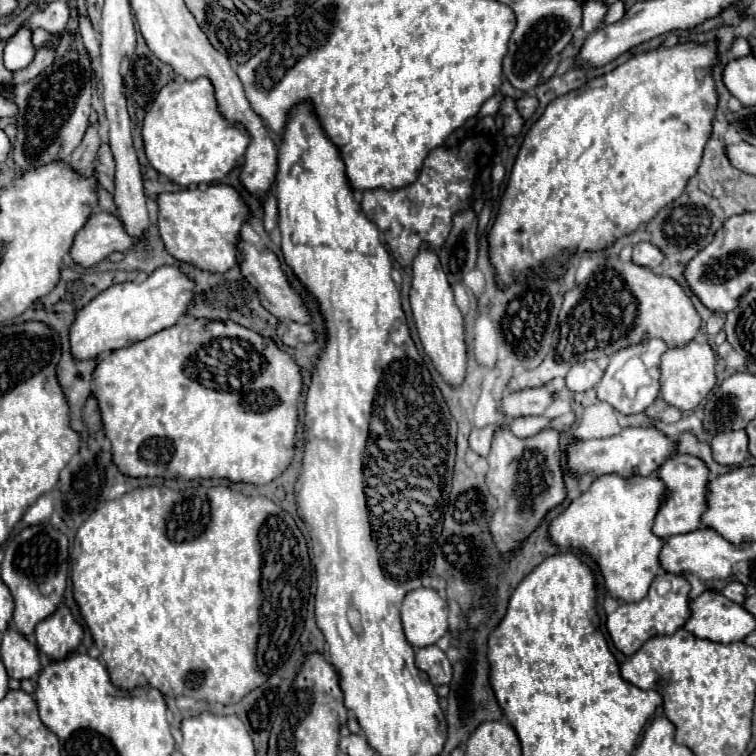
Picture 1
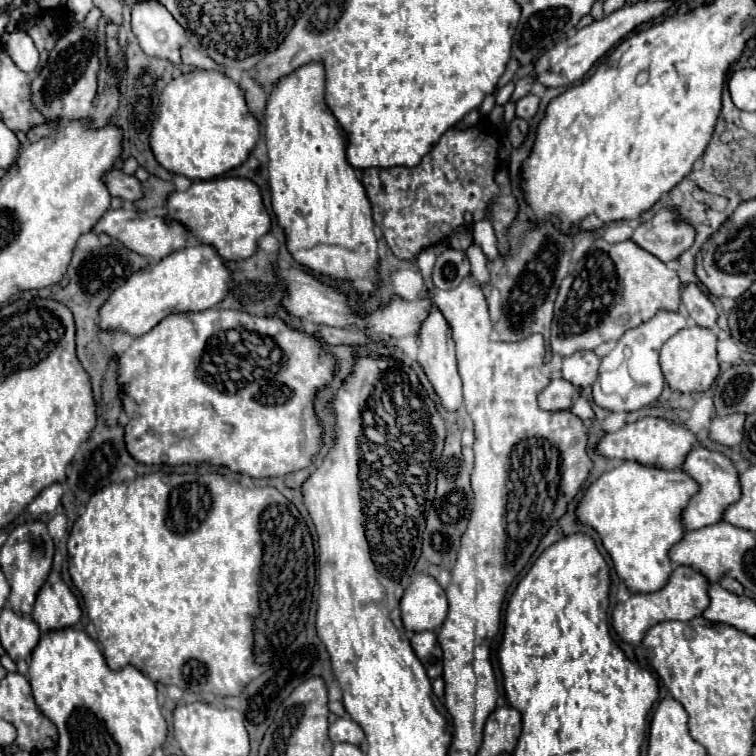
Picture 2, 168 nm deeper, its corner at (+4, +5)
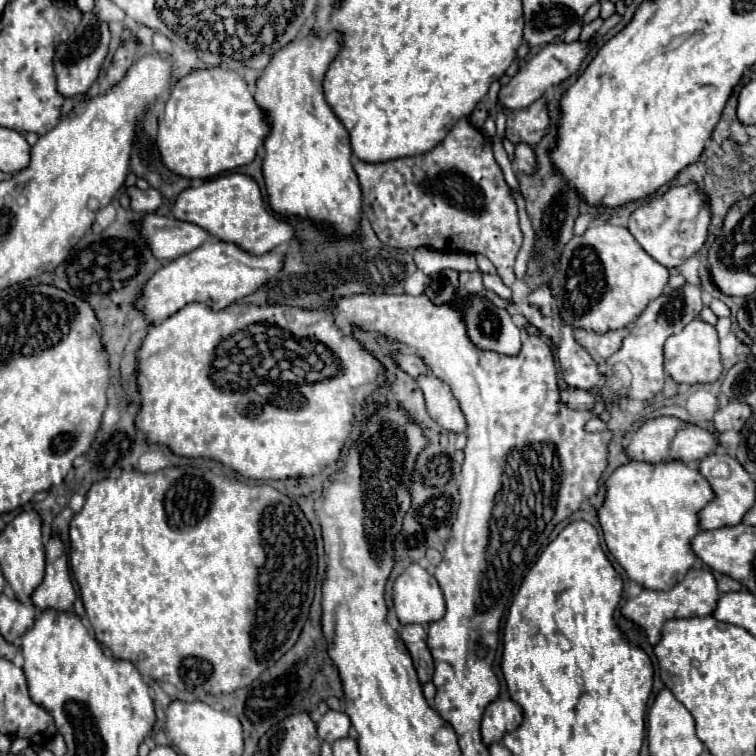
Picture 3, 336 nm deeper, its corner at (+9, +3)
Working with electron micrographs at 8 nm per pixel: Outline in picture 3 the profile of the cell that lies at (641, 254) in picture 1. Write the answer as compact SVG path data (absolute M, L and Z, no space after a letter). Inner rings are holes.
M696 184L674 186L664 196L652 198L646 206L632 212L628 220L628 230L636 242L662 266L674 268L682 260L694 256L706 242L710 226L710 210L704 194L698 192Z

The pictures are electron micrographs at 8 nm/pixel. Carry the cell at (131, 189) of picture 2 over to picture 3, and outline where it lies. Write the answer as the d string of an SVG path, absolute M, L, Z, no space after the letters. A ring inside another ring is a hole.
M126 186L124 192L130 198L130 208L134 212L140 214L148 214L154 212L160 204L162 204L162 194L156 188L148 188L148 190L140 190L138 186Z

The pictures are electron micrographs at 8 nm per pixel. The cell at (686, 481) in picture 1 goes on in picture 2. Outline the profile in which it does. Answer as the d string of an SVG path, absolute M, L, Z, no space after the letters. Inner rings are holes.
M697 446L697 448L693 448L689 452L689 456L687 456L687 460L683 462L681 468L689 476L693 476L699 482L699 486L701 486L701 490L691 498L689 506L683 510L683 526L687 530L697 530L697 528L721 522L725 510L733 502L737 502L741 498L741 484L739 484L739 470L737 470L737 466L721 452Z

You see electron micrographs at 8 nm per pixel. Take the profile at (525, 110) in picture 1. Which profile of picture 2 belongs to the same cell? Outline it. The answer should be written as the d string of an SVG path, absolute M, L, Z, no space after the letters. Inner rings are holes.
M527 94L517 102L517 118L529 120L537 114L537 110L539 110L539 98L535 94Z

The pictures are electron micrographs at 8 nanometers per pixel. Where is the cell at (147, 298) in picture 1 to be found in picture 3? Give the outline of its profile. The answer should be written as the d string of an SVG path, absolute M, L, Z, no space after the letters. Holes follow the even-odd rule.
M206 240L200 248L182 254L162 268L158 268L140 290L138 298L134 300L134 308L144 314L150 324L160 324L180 308L190 302L204 302L212 310L222 310L228 304L252 294L260 288L268 278L276 276L282 268L282 254L268 252L264 256L250 256L242 252L238 246L220 242L220 240Z

